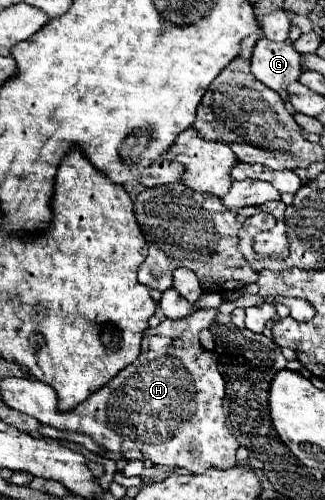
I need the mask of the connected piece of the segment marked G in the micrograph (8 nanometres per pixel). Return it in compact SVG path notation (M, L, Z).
M258 39L252 53L252 73L264 85L274 89L284 101L288 101L286 87L298 81L302 73L302 55L294 49L292 41L270 41Z

